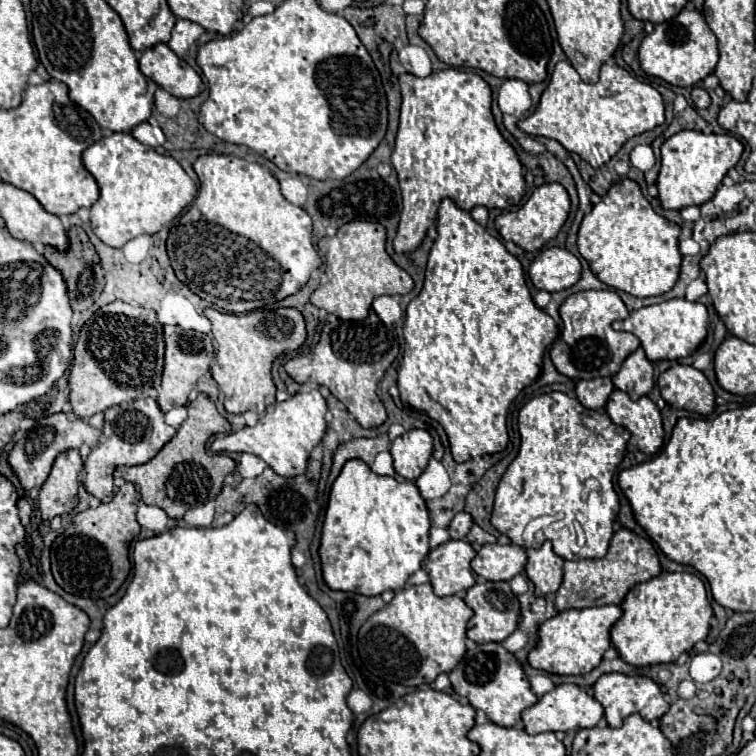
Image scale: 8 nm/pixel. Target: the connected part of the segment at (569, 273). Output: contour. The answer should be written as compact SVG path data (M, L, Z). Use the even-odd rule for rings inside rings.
M550 247L532 261L528 275L536 289L562 291L580 279L580 261L568 249Z

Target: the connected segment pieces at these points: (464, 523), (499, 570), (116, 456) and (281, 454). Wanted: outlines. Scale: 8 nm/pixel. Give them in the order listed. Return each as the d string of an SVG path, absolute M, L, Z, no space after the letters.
M464 511L458 513L458 515L450 521L450 525L448 525L450 539L464 539L464 537L468 535L470 527L472 527L472 517L470 517L468 513L464 513Z
M484 545L472 559L472 569L488 581L510 581L522 573L526 551L518 545Z
M136 399L130 403L122 403L116 407L110 407L104 411L104 427L102 435L104 441L100 441L90 455L84 461L86 477L84 487L88 493L92 493L96 499L104 499L112 495L112 473L118 465L142 465L150 461L162 447L174 437L176 429L164 423L164 413L160 411L156 399Z
M310 389L310 391L300 391L294 397L282 401L282 403L274 403L264 417L258 419L258 423L254 427L244 427L236 433L230 435L220 435L214 439L214 443L210 445L210 449L214 453L222 453L222 451L236 451L236 453L254 453L260 459L264 459L278 475L282 477L298 477L306 471L308 465L308 455L312 453L312 449L322 441L324 431L326 431L326 401L320 395L318 389Z

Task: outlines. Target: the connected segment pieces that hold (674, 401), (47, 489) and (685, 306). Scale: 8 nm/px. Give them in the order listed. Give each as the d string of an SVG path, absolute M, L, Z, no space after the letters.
M672 365L658 377L662 399L676 409L688 409L700 415L714 411L714 391L702 371L692 365Z
M70 449L56 457L46 483L38 493L38 509L42 519L70 513L78 505L78 475L82 471L82 457Z
M668 299L658 305L648 305L638 311L632 311L626 319L616 321L612 325L616 331L630 331L634 333L642 349L646 351L646 357L650 361L662 361L662 359L684 359L692 355L698 345L704 341L708 333L708 311L702 303L692 303L686 299Z

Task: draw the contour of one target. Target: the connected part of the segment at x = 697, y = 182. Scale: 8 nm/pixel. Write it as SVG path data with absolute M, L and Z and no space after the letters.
M680 131L662 145L662 165L656 179L658 199L664 209L684 209L710 201L722 183L728 169L732 169L744 147L732 135L704 135L700 131Z

